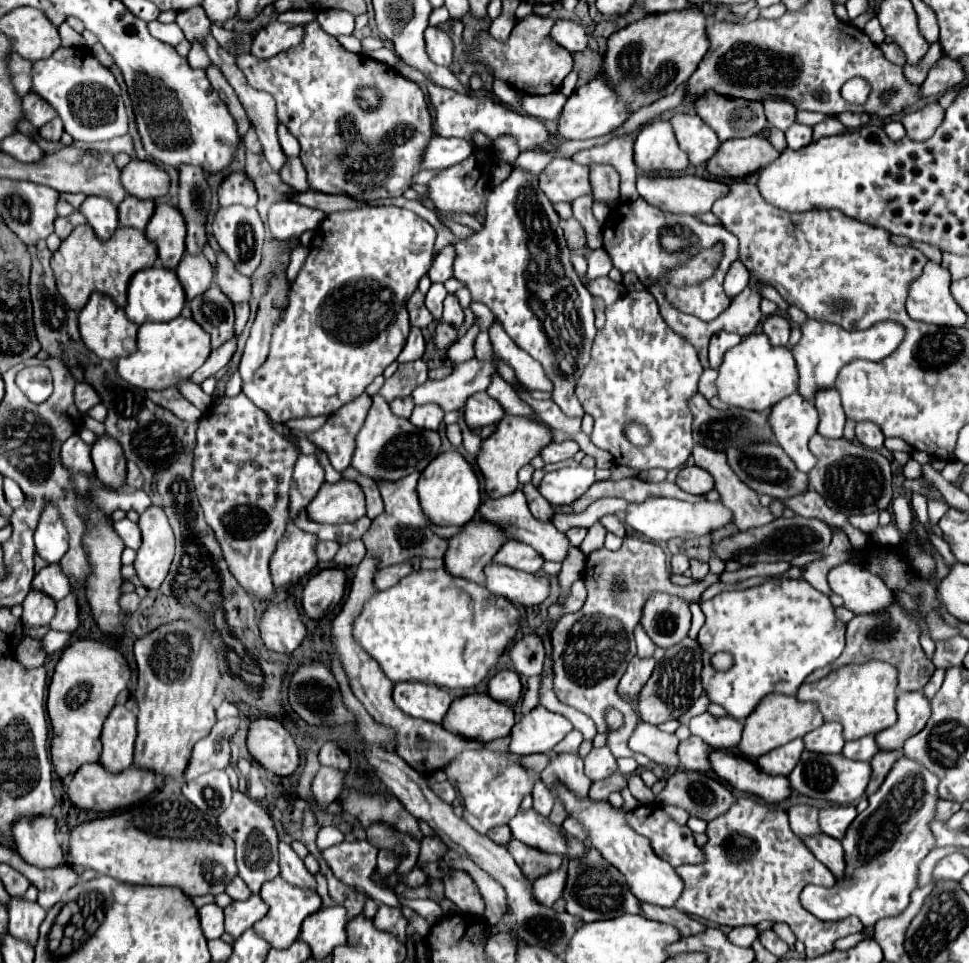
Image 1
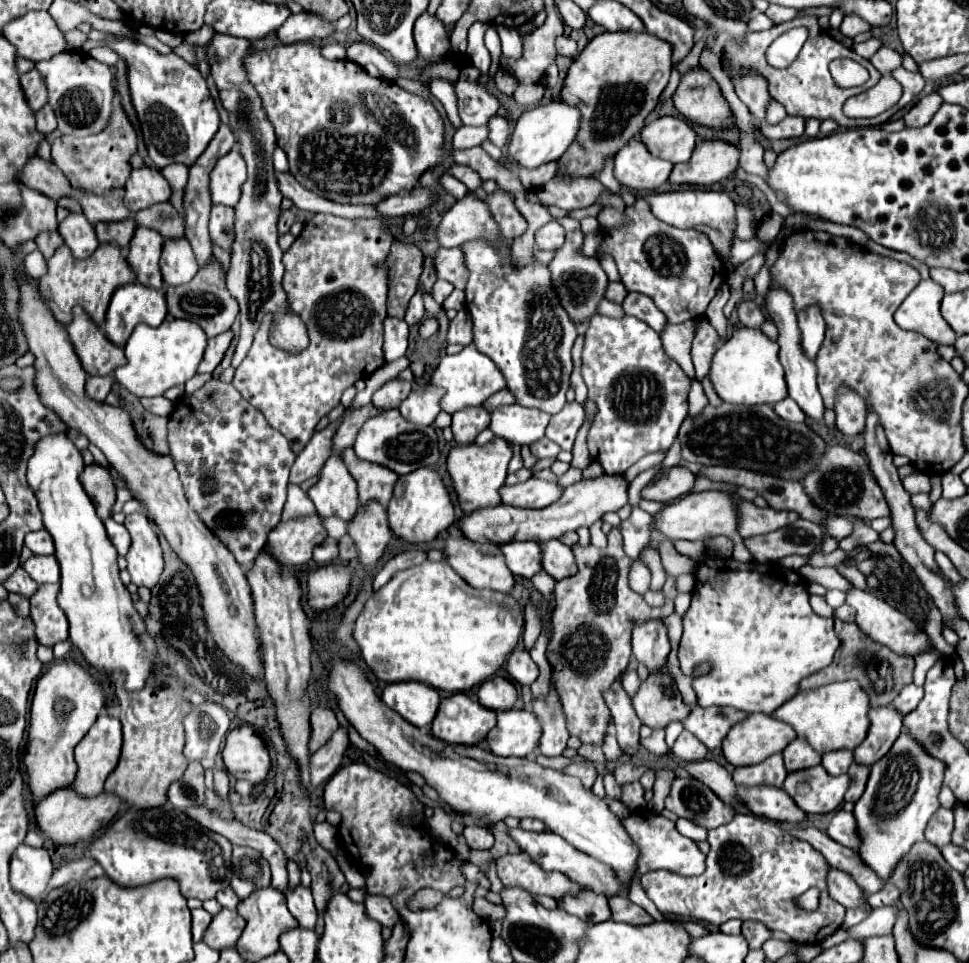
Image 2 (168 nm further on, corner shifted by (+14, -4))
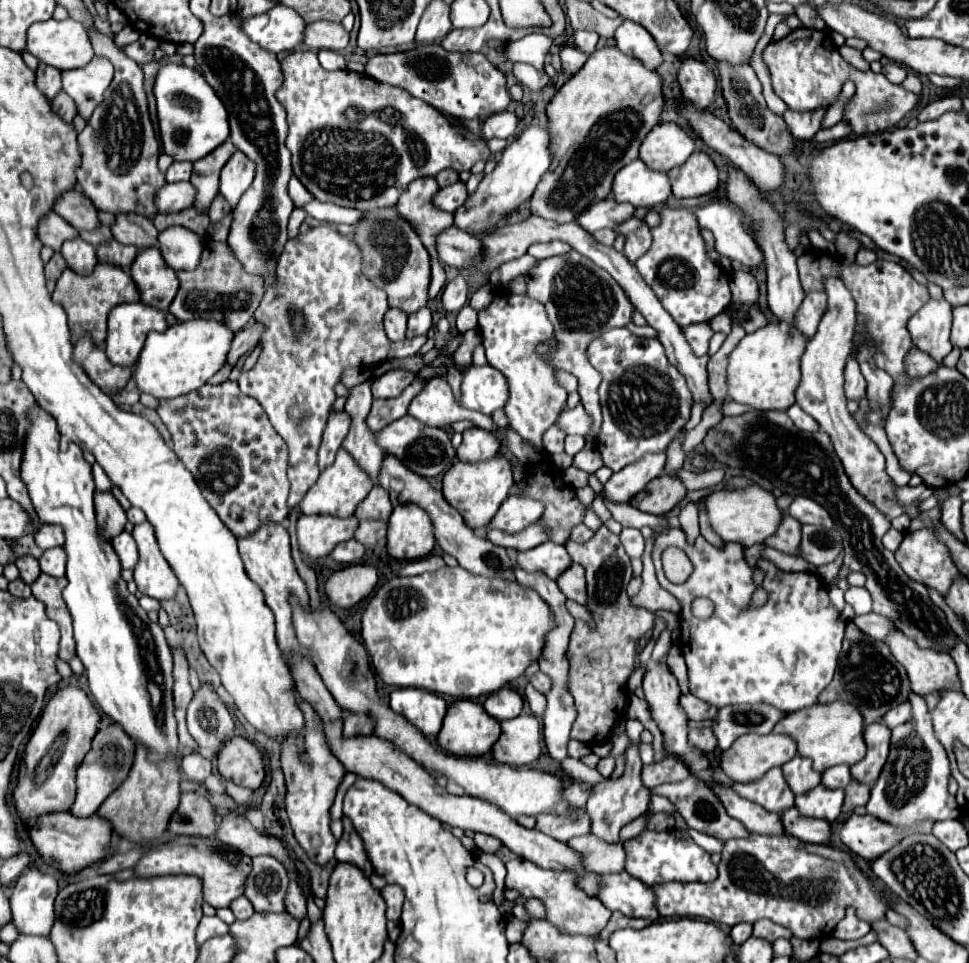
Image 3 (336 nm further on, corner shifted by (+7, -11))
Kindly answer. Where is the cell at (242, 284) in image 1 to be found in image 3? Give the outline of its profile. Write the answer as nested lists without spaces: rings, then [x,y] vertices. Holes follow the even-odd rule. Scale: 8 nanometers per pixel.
[[[227,140],[227,142],[223,142],[223,146],[217,146],[215,152],[207,154],[207,158],[193,162],[191,184],[197,190],[193,208],[197,208],[199,212],[203,212],[203,214],[209,212],[211,202],[215,200],[215,196],[219,192],[219,172],[227,164],[227,160],[231,158],[231,154],[235,150],[237,148],[231,144],[231,140]]]

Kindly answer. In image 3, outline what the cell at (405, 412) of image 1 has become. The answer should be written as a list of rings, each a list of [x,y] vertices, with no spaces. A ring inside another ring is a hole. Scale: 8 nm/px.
[[[391,370],[383,376],[379,376],[373,382],[373,398],[397,398],[413,380],[415,372],[411,370]]]

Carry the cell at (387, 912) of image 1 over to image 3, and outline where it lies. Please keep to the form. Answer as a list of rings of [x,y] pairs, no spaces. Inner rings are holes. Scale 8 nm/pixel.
[[[385,886],[381,890],[381,894],[387,904],[387,920],[399,922],[399,914],[401,914],[401,906],[403,906],[403,890],[399,886]]]

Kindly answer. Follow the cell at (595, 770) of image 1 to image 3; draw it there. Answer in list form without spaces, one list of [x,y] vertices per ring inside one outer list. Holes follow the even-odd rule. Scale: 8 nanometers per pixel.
[[[571,782],[571,784],[565,788],[565,794],[563,794],[563,796],[565,796],[573,806],[585,808],[585,802],[587,802],[591,790],[593,790],[593,786],[591,786],[589,782]]]

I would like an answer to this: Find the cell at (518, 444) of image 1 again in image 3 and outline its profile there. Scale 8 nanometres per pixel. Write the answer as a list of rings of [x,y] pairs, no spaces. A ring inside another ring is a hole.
[[[495,456],[485,462],[477,462],[477,464],[455,462],[443,476],[443,496],[463,516],[465,524],[471,530],[481,532],[493,520],[501,502],[509,496],[509,490],[513,488],[513,484],[515,482],[513,482],[511,464],[501,456]]]

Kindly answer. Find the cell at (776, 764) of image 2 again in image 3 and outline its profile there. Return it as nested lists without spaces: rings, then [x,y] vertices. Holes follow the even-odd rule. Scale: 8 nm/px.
[[[771,768],[765,776],[747,784],[733,784],[733,790],[741,798],[751,800],[763,806],[765,810],[777,814],[783,812],[787,806],[793,806],[793,796],[795,796],[787,786],[781,768]]]

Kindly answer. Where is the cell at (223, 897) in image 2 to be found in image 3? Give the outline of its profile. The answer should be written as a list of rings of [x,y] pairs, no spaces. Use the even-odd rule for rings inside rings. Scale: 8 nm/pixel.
[[[239,896],[239,898],[235,898],[233,902],[231,902],[231,906],[229,906],[231,910],[233,910],[233,914],[235,914],[235,918],[237,920],[247,920],[247,918],[251,918],[253,916],[253,906],[251,906],[251,902],[245,898],[245,896]]]

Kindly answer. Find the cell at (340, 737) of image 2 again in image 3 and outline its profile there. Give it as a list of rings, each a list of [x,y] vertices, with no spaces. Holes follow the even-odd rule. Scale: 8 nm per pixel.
[[[345,714],[343,716],[343,736],[369,736],[373,730],[369,718],[365,714]]]

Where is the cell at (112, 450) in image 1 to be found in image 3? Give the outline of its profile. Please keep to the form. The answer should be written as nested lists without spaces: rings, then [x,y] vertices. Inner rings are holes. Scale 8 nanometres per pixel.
[[[101,490],[95,492],[95,514],[97,514],[99,532],[105,538],[115,538],[117,534],[123,532],[127,522],[125,510],[111,492],[101,492]]]

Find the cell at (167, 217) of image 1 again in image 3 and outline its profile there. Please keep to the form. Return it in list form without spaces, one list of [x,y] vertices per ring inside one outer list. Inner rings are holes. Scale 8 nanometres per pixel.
[[[157,246],[139,250],[135,262],[131,264],[131,278],[141,292],[141,302],[159,310],[169,308],[179,288],[177,274],[167,266],[167,262],[163,262]]]

